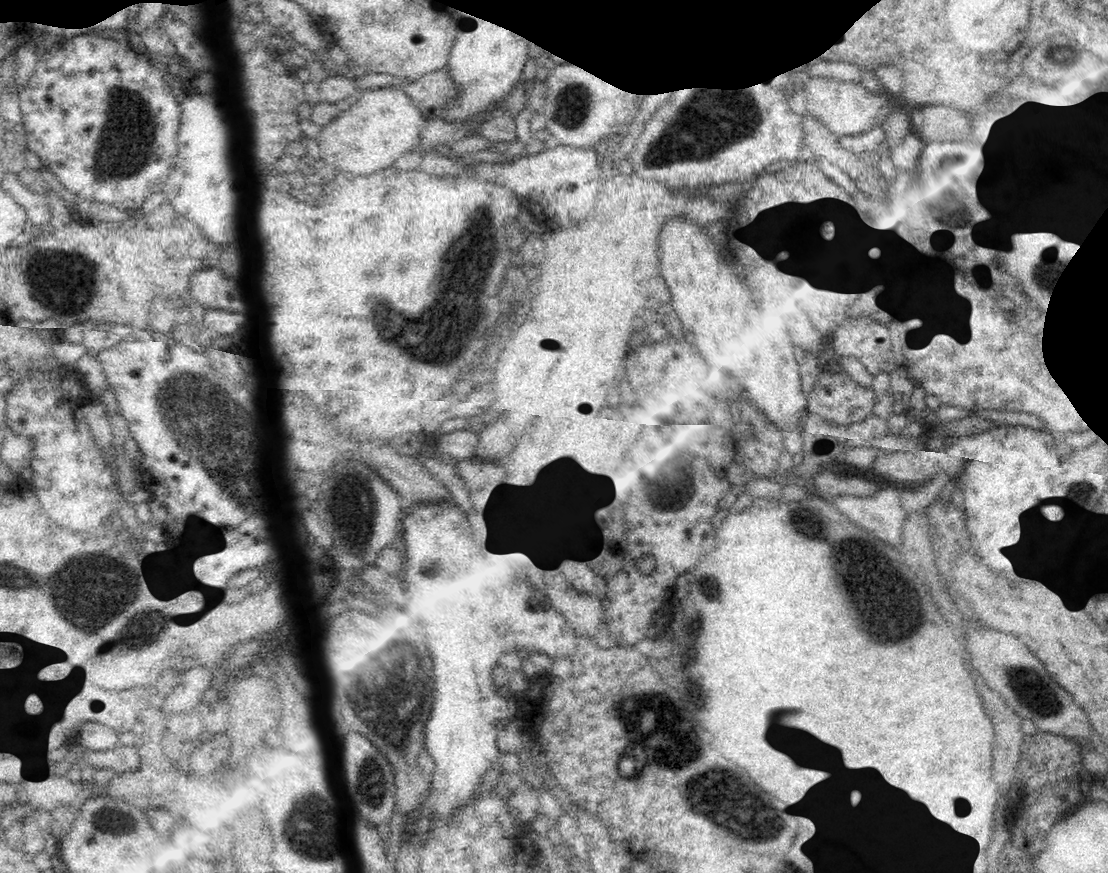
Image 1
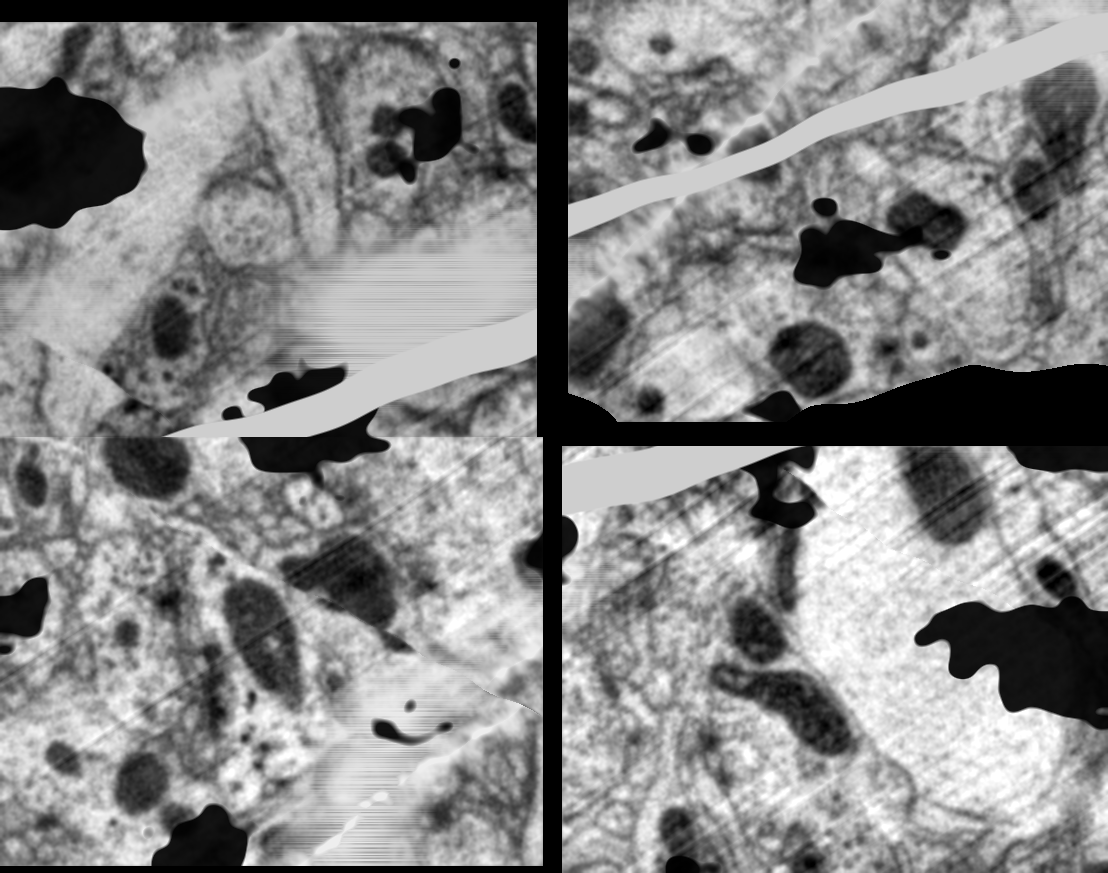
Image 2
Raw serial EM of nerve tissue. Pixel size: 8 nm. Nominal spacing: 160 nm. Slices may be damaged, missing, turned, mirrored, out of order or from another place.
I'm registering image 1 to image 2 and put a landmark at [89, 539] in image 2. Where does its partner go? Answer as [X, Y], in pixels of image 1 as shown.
[0, 355]

